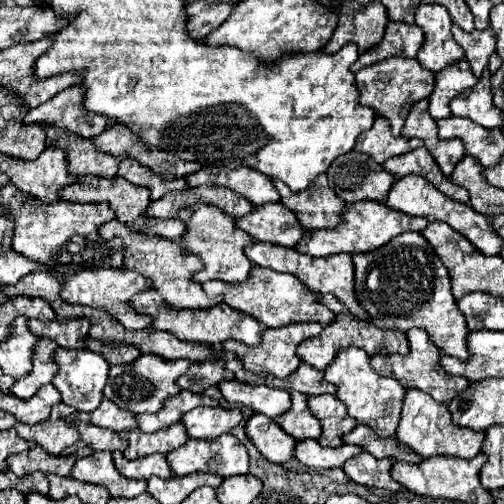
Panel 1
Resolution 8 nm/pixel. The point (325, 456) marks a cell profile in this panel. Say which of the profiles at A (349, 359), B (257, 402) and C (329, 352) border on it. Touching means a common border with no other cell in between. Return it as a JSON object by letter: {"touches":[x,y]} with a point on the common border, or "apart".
{"A":"apart","B":"apart","C":"apart"}

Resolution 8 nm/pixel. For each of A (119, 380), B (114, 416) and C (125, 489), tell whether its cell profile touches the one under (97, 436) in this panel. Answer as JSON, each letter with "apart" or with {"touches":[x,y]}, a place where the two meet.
{"A":"apart","B":{"touches":[104,427]},"C":{"touches":[103,451]}}

